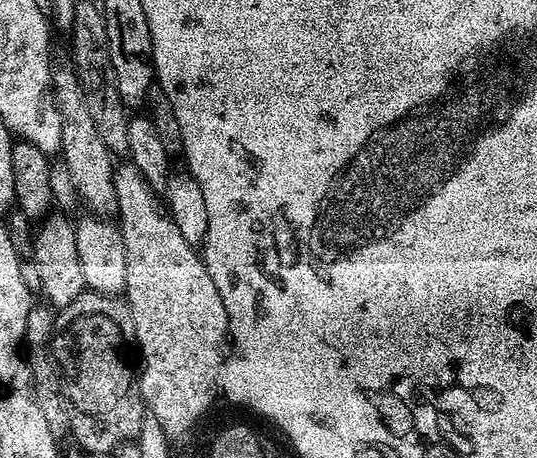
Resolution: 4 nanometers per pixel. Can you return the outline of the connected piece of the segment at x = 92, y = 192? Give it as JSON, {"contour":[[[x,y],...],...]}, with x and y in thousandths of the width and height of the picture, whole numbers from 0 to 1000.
{"contour":[[[104,148],[95,162],[95,201],[102,207],[102,234],[114,251],[114,349],[128,365],[128,382],[136,382],[136,408],[147,421],[153,445],[164,448],[175,472],[207,478],[222,461],[218,417],[210,408],[216,354],[173,271],[166,234],[158,234],[147,166],[138,148],[123,148]]]}

